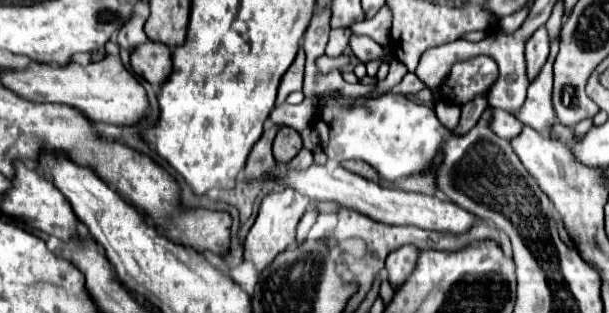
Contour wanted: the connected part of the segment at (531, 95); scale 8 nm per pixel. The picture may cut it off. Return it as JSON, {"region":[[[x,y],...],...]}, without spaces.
{"region":[[[559,35],[551,41],[551,53],[547,57],[547,63],[541,67],[539,75],[533,79],[527,91],[525,107],[519,107],[519,111],[513,113],[515,119],[519,119],[523,125],[533,127],[539,133],[547,133],[549,125],[557,123],[553,105],[551,105],[551,89],[553,89],[553,61],[559,51]]]}

